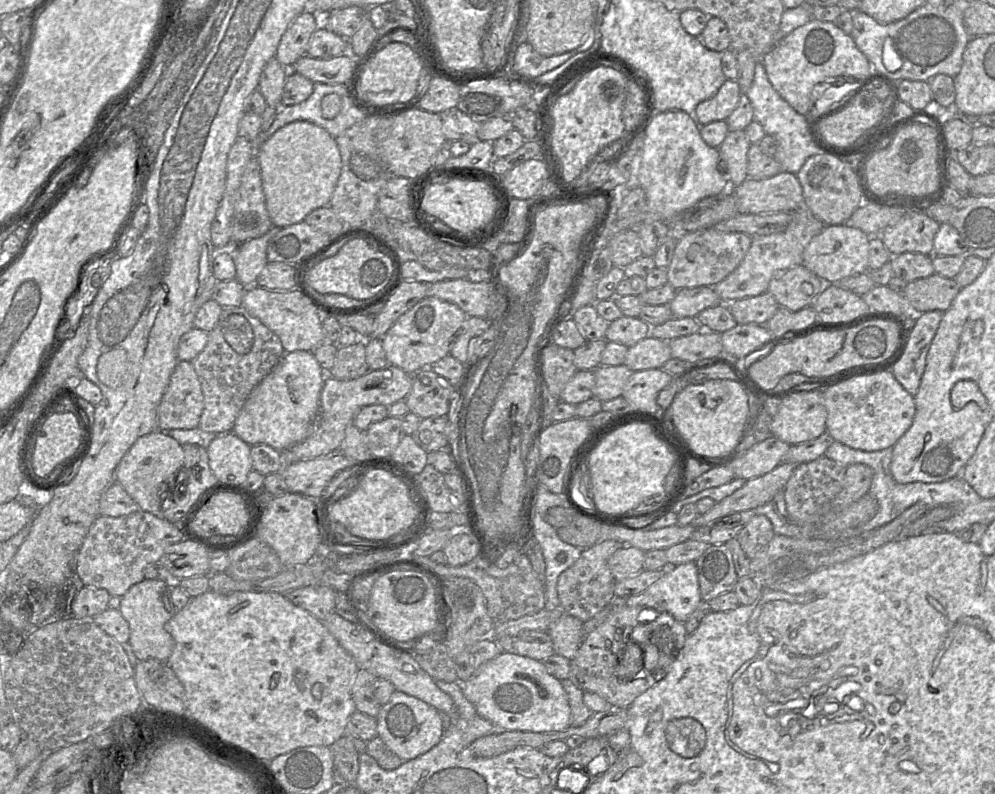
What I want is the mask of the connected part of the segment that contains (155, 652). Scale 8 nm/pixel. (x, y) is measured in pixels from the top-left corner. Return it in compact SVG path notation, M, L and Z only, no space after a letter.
M144 579L120 599L119 611L130 628L129 644L139 661L155 659L167 662L173 652L174 640L164 628L165 623L177 613L171 597L172 587L173 582Z

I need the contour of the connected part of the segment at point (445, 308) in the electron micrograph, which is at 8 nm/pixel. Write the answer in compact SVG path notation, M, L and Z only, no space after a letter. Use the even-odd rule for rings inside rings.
M426 296L402 314L381 338L389 365L408 374L432 365L449 355L453 341L467 319L467 315L455 304L434 296Z

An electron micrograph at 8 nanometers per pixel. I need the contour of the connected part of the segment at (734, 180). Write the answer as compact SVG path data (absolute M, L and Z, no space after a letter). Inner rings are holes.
M744 130L729 131L718 147L720 159L727 165L729 187L736 187L748 179L748 151L751 146Z

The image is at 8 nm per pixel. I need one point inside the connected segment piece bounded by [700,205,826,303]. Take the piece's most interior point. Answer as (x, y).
(767, 255)

